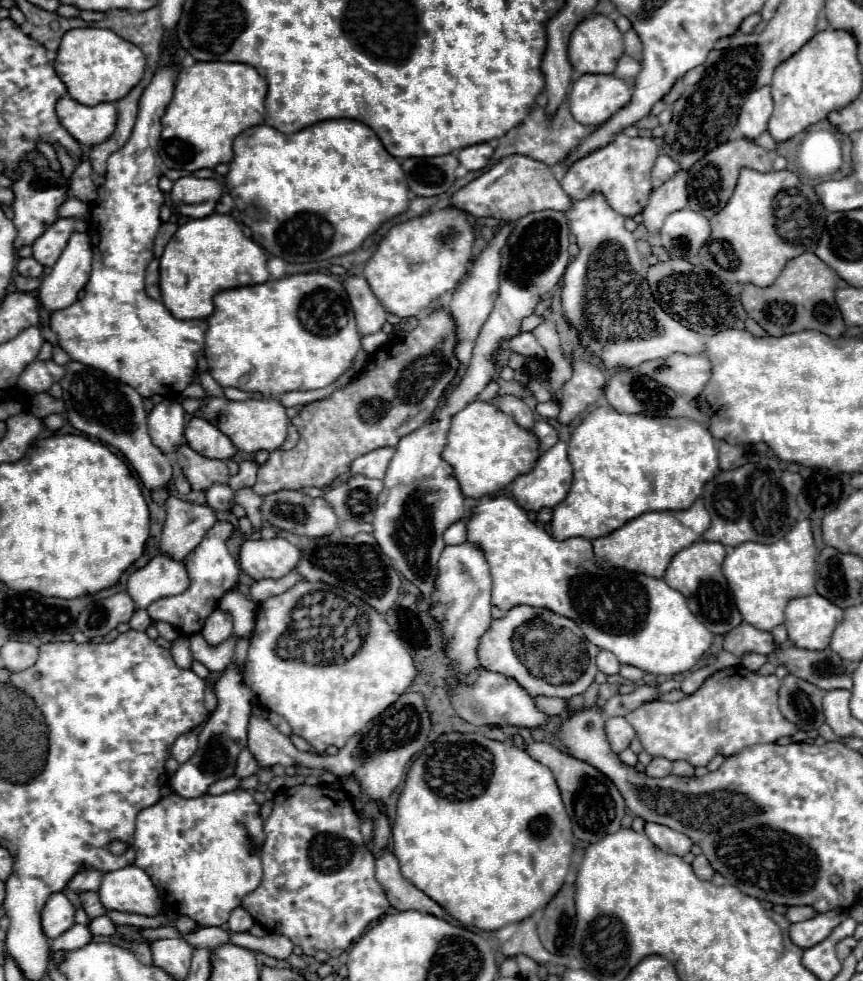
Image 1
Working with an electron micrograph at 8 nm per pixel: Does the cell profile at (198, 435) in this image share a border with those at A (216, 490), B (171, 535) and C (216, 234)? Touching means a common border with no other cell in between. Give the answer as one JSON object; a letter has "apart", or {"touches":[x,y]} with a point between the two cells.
{"A":"apart","B":"apart","C":"apart"}

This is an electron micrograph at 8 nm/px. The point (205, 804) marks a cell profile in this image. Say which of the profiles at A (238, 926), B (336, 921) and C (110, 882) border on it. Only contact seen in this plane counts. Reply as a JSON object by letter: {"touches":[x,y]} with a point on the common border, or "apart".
{"A":{"touches":[229,914]},"B":{"touches":[261,865]},"C":{"touches":[153,882]}}

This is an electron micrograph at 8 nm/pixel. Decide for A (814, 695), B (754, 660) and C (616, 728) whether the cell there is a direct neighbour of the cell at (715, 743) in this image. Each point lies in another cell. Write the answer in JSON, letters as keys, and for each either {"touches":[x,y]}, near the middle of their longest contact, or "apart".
{"A":{"touches":[780,710]},"B":{"touches":[748,668]},"C":{"touches":[631,725]}}

